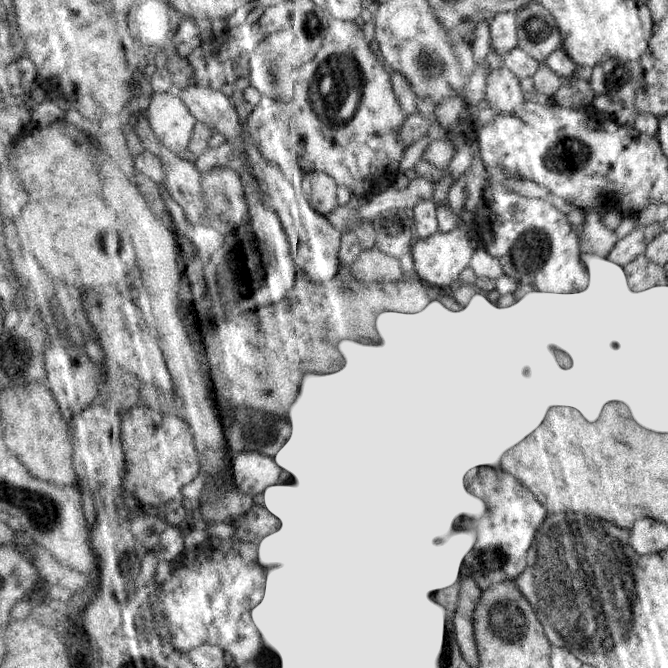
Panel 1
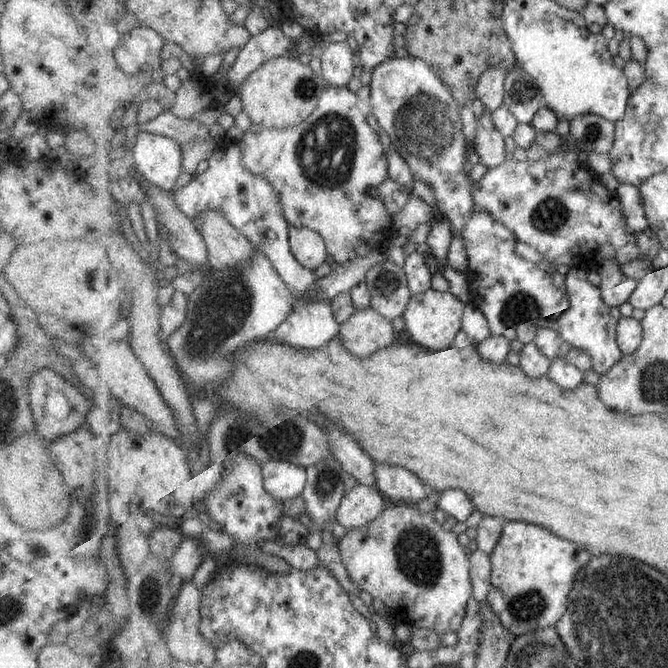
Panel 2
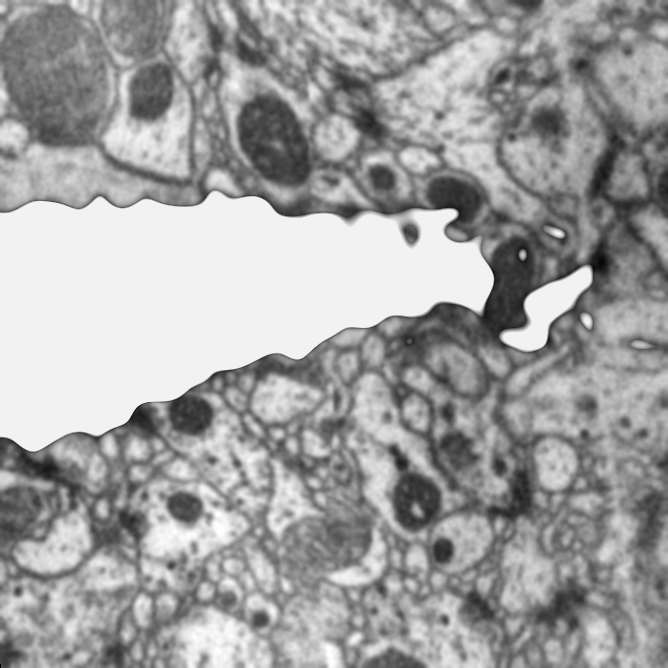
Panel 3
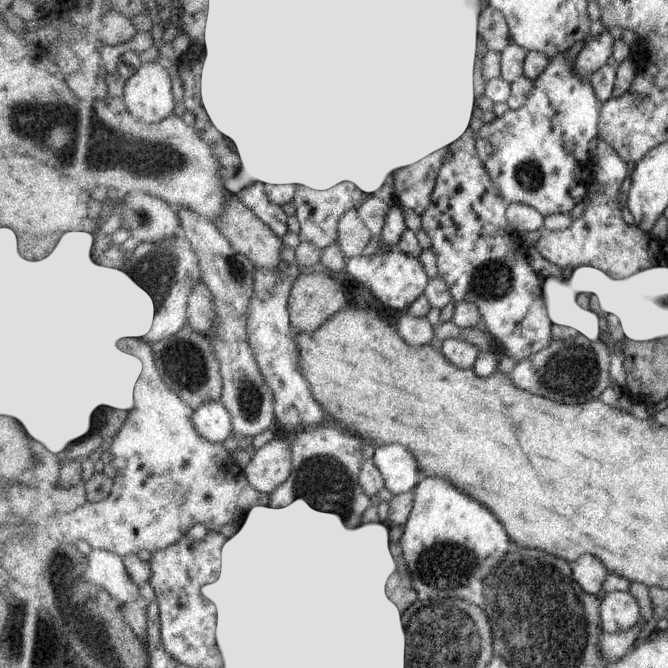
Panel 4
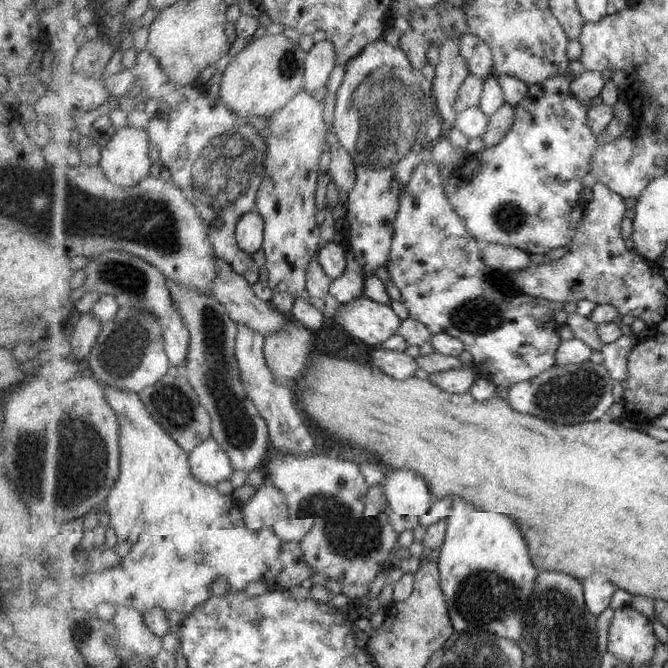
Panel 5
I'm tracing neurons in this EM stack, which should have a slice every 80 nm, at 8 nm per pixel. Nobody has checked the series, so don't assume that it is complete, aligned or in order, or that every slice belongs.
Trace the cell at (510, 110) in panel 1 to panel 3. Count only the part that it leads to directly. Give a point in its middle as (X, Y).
(257, 562)

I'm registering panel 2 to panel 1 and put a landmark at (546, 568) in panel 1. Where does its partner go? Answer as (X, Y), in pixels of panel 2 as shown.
(580, 615)

